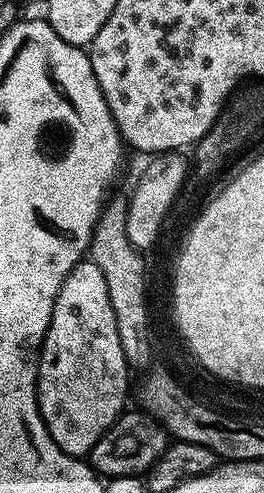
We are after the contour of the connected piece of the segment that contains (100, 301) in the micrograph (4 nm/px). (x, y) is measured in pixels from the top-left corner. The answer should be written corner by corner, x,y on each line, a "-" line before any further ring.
83,260
78,262
72,268
72,272
68,272
64,284
60,284
60,292
56,296
56,304
52,308
52,320
48,324
48,332
42,341
42,350
38,353
38,411
42,414
42,419
52,436
52,440
64,453
70,454
74,458
82,458
89,455
91,448
96,444
96,440
100,440
100,436
104,436
104,432
108,432
111,424
124,413
124,407
127,405
127,403
125,404
126,374
128,374
128,367
124,351
120,348
119,333
116,332
116,317
112,310
112,303
108,296
103,273
92,261

